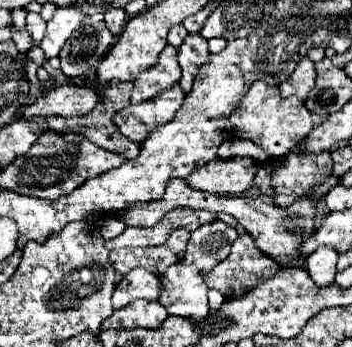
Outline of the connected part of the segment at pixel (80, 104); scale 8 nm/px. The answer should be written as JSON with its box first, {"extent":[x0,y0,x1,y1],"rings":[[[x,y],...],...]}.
{"extent":[26,85,100,117],"rings":[[[62,85],[40,95],[32,105],[26,107],[26,115],[62,115],[78,117],[90,113],[98,105],[100,97],[90,87]]]}

